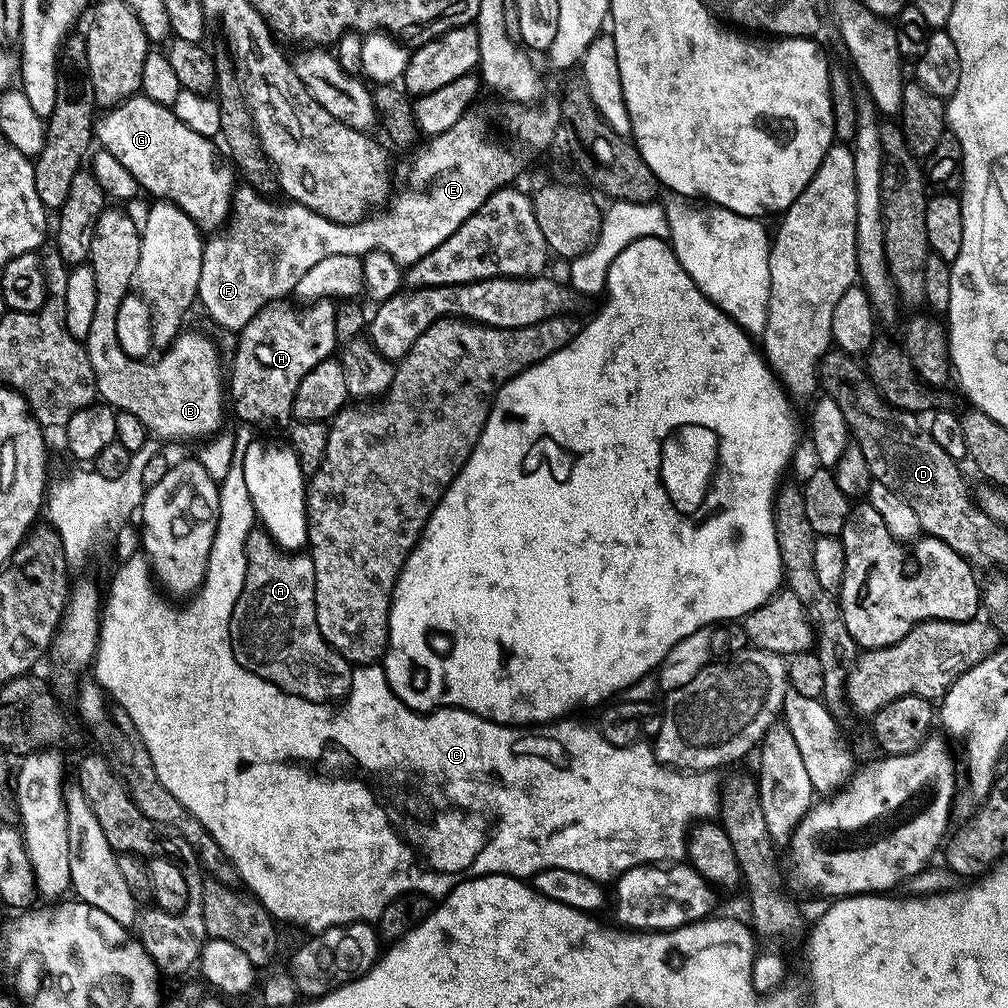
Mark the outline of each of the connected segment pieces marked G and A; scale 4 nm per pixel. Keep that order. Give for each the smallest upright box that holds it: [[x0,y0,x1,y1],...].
[[94,94,238,230],[228,531,353,704]]

